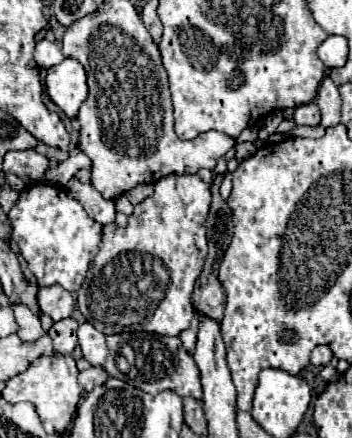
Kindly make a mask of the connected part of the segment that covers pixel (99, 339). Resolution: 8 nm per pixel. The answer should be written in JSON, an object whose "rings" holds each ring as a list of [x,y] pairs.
{"rings":[[[82,324],[78,328],[78,344],[84,352],[84,358],[92,366],[104,366],[104,360],[108,356],[108,348],[106,348],[106,340],[104,340],[102,332],[98,332],[90,324]]]}

